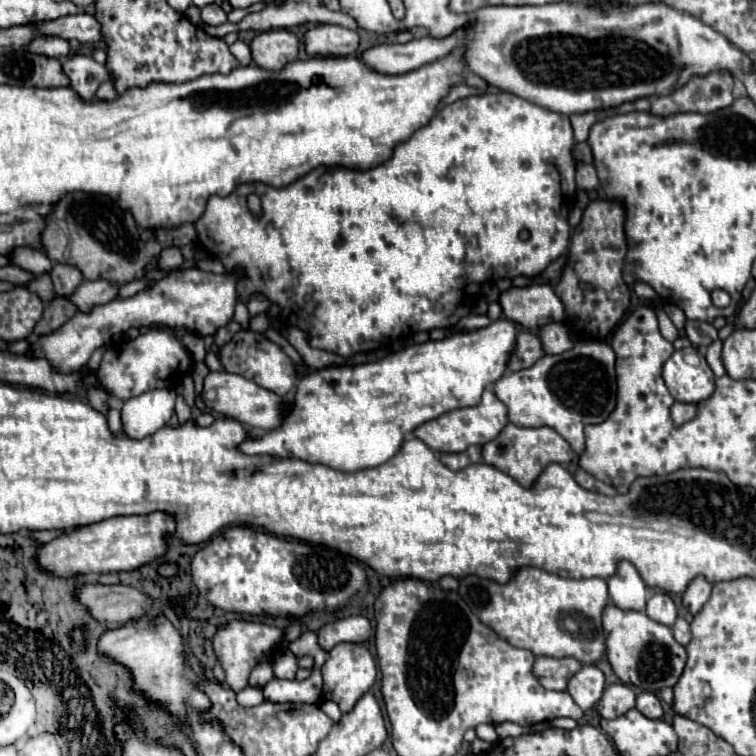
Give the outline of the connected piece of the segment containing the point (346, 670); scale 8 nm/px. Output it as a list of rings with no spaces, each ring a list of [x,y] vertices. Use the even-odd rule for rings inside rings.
[[[336,644],[330,650],[328,660],[322,666],[322,678],[324,678],[324,688],[322,688],[322,700],[332,700],[340,706],[342,714],[350,712],[356,704],[356,700],[372,688],[376,680],[376,662],[372,654],[362,646],[362,644]]]

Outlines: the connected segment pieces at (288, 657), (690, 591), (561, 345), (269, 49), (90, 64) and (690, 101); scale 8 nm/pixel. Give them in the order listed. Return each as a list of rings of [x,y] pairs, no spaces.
[[[284,648],[284,652],[274,658],[272,668],[274,668],[274,674],[276,674],[278,678],[288,678],[288,680],[292,680],[294,674],[296,674],[296,670],[298,670],[296,656],[294,656],[288,648]]]
[[[696,576],[696,578],[688,584],[686,592],[682,594],[684,606],[686,606],[692,614],[700,612],[700,608],[706,604],[710,592],[712,592],[712,582],[708,582],[704,576]]]
[[[556,322],[546,324],[540,330],[540,340],[546,354],[562,354],[574,346],[566,324],[556,324]]]
[[[268,30],[256,36],[250,48],[252,48],[252,58],[258,66],[276,72],[298,58],[300,40],[296,34],[288,30]]]
[[[70,56],[62,64],[64,74],[70,80],[70,88],[84,100],[92,102],[98,86],[110,78],[104,64],[98,64],[92,56]]]
[[[712,72],[712,76],[704,76],[704,80],[698,76],[672,96],[654,98],[650,112],[656,116],[668,116],[676,112],[710,114],[732,104],[732,86],[734,78],[730,72]]]

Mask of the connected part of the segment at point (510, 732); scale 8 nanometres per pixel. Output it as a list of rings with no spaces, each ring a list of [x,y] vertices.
[[[502,722],[502,724],[496,724],[494,726],[498,736],[500,738],[506,738],[506,736],[522,736],[528,732],[526,726],[520,726],[520,724],[514,724],[514,722]]]

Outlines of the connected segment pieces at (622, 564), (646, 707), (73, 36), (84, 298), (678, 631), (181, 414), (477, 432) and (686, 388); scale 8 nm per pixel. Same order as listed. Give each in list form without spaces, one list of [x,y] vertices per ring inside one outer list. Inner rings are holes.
[[[620,560],[616,572],[606,582],[608,582],[608,594],[618,608],[644,610],[648,588],[640,578],[638,570],[634,568],[634,564],[630,564],[628,560]]]
[[[642,692],[642,694],[638,694],[638,698],[636,698],[636,708],[638,708],[646,718],[652,718],[652,720],[662,720],[662,716],[664,716],[662,704],[660,704],[658,696],[652,694],[652,692]]]
[[[78,12],[74,16],[64,16],[50,22],[36,22],[34,26],[38,34],[44,34],[44,36],[58,36],[64,40],[80,40],[80,42],[102,40],[100,22],[86,12]]]
[[[82,280],[80,286],[68,296],[70,302],[80,312],[90,312],[98,304],[108,304],[118,294],[118,284],[112,284],[108,280]]]
[[[678,618],[678,620],[676,620],[676,624],[672,626],[672,632],[674,632],[674,638],[676,638],[682,646],[686,646],[686,644],[690,642],[690,624],[688,624],[684,618]]]
[[[180,394],[176,396],[176,414],[178,414],[178,420],[180,420],[180,422],[192,418],[192,410],[190,410],[190,406],[186,404],[186,400],[184,400]]]
[[[486,390],[482,394],[480,404],[476,404],[472,408],[458,408],[458,410],[446,412],[444,416],[440,416],[436,420],[424,422],[414,430],[414,436],[420,438],[424,444],[428,444],[428,448],[432,448],[434,452],[464,452],[472,444],[484,446],[486,442],[494,440],[506,424],[508,424],[506,406],[496,398],[494,392]]]
[[[694,346],[674,350],[662,368],[662,376],[672,398],[682,404],[698,404],[714,392],[714,372]]]

